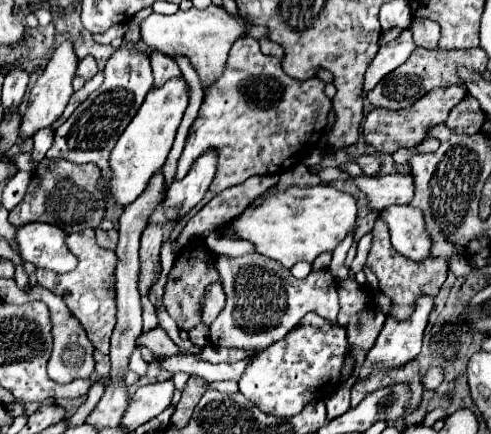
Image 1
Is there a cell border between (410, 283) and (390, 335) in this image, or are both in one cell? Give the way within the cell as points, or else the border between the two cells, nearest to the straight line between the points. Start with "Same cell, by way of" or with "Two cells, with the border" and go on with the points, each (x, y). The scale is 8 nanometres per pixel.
Two cells, with the border (388, 316), (392, 316), (397, 320), (406, 320), (411, 315), (415, 302), (417, 301), (417, 298), (419, 298), (419, 296), (425, 294), (436, 296)

